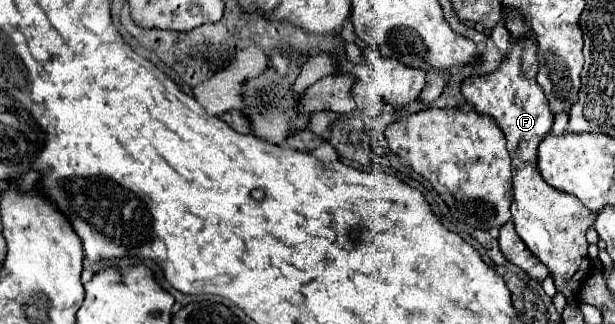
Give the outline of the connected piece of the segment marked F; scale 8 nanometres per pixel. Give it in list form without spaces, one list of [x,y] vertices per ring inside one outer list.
[[[512,40],[512,52],[510,56],[506,56],[500,64],[500,68],[490,74],[490,76],[480,76],[480,78],[468,78],[462,82],[462,96],[466,98],[466,102],[482,116],[490,116],[494,118],[494,122],[500,126],[500,130],[504,132],[506,140],[508,140],[508,152],[512,158],[512,180],[514,180],[514,200],[512,200],[512,222],[514,228],[518,232],[518,236],[526,242],[526,246],[530,248],[530,252],[550,270],[556,290],[562,292],[568,300],[568,304],[576,304],[578,306],[578,292],[584,286],[584,280],[588,280],[588,276],[592,276],[594,268],[592,262],[588,258],[588,240],[586,240],[586,232],[594,226],[596,222],[596,212],[584,208],[574,196],[564,194],[554,190],[552,186],[548,186],[544,182],[544,178],[540,176],[536,162],[538,162],[538,146],[544,140],[544,136],[550,132],[554,116],[548,108],[548,100],[544,96],[544,92],[540,90],[538,82],[536,82],[536,68],[538,68],[538,48],[534,40]]]

